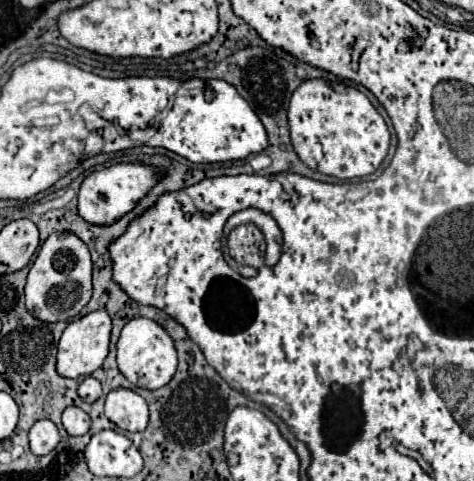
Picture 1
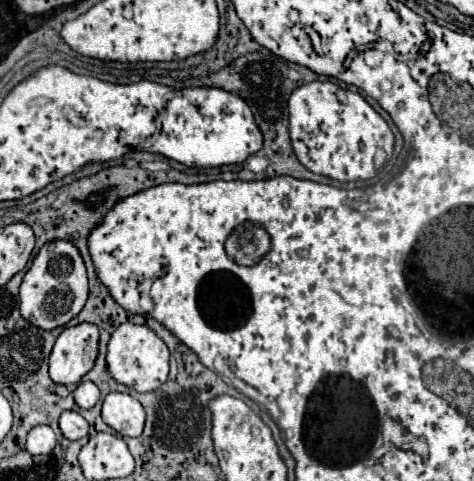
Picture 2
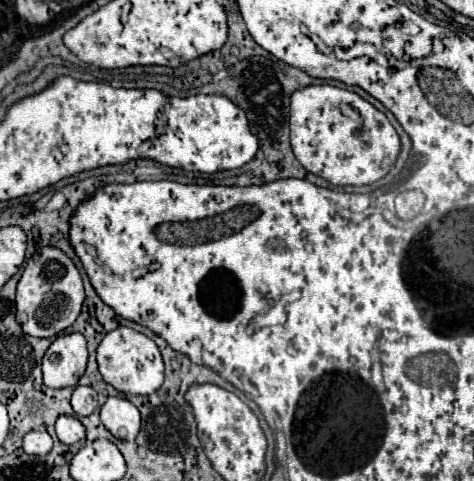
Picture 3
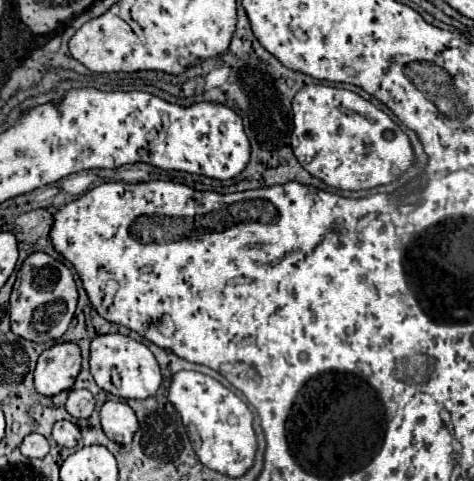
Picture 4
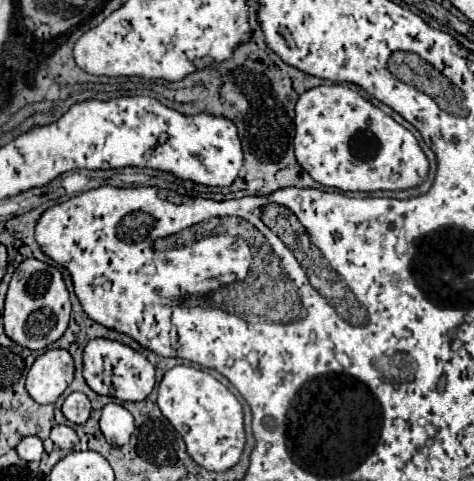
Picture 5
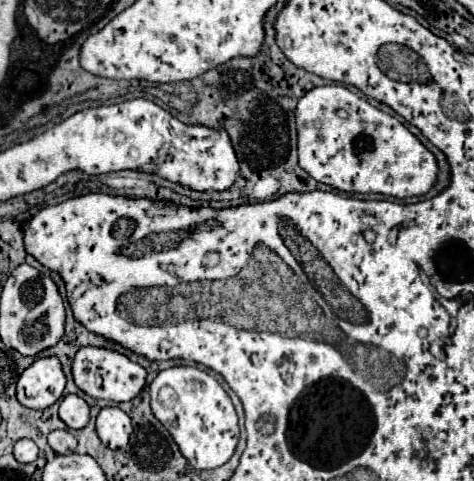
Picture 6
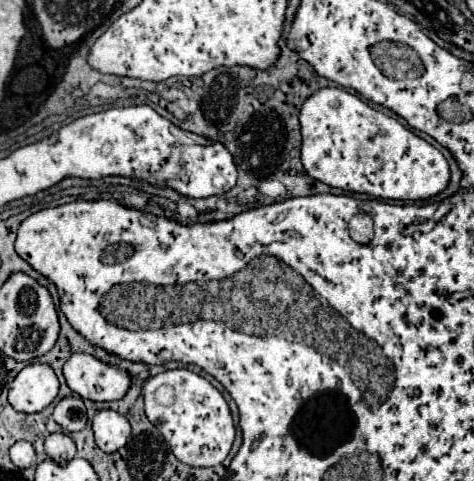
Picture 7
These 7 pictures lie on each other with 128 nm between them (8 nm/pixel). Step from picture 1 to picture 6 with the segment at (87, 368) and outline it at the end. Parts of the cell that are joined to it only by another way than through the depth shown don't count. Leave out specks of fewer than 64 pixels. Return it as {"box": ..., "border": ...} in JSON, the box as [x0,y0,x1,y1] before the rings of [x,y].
{"box":[16,356,66,410],"border":[[[56,356],[36,358],[18,378],[16,396],[32,410],[42,410],[52,406],[64,392],[66,376],[62,364]]]}

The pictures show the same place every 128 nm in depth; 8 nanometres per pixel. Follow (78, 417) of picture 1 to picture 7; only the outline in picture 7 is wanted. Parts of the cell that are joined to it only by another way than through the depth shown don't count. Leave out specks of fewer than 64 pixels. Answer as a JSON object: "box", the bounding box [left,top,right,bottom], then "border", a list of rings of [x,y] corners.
{"box":[46,432,76,464],"border":[[[66,432],[50,434],[46,438],[46,454],[58,464],[66,464],[76,456],[76,444]]]}

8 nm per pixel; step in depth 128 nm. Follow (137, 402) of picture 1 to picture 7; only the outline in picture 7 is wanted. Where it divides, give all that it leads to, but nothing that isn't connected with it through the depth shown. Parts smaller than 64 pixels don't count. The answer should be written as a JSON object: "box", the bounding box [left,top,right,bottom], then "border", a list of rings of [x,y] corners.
{"box":[92,410,130,452],"border":[[[100,410],[92,420],[94,438],[100,450],[116,452],[126,446],[130,436],[130,422],[116,410]]]}

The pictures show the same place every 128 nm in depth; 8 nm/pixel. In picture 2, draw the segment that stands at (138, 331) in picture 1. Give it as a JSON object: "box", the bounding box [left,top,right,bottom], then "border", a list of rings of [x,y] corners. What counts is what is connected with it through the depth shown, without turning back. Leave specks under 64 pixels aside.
{"box":[108,322,164,392],"border":[[[126,322],[118,326],[108,342],[108,372],[116,382],[138,392],[152,392],[164,384],[164,340],[144,324]]]}

